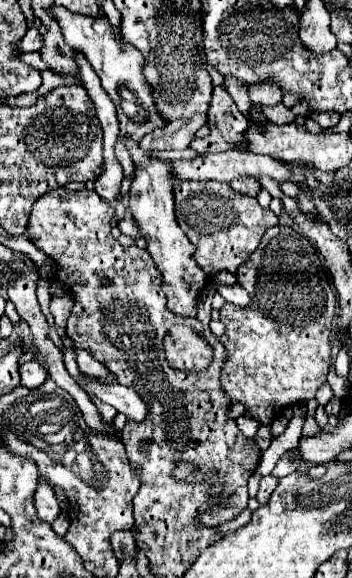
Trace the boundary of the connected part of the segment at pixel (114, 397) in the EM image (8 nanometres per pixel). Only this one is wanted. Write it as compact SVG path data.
M91 382L91 384L85 384L83 390L91 396L97 396L105 404L111 404L117 412L125 414L129 420L143 422L147 416L147 404L131 386L121 386L121 384L103 386L99 382Z

